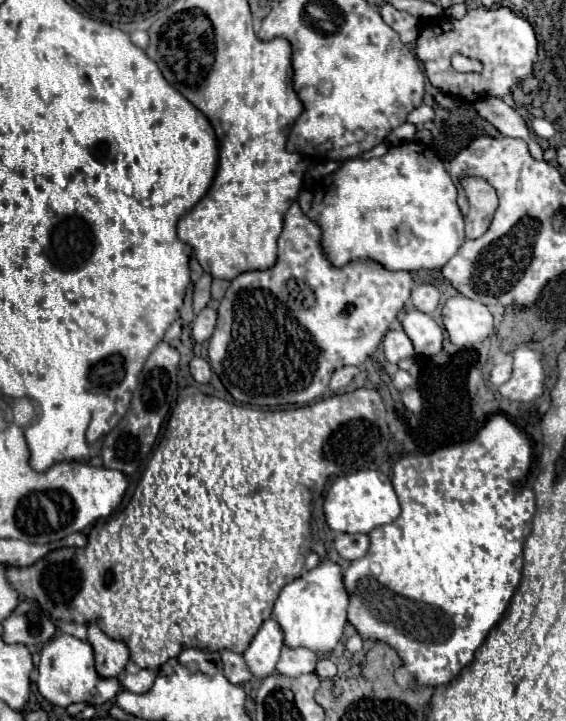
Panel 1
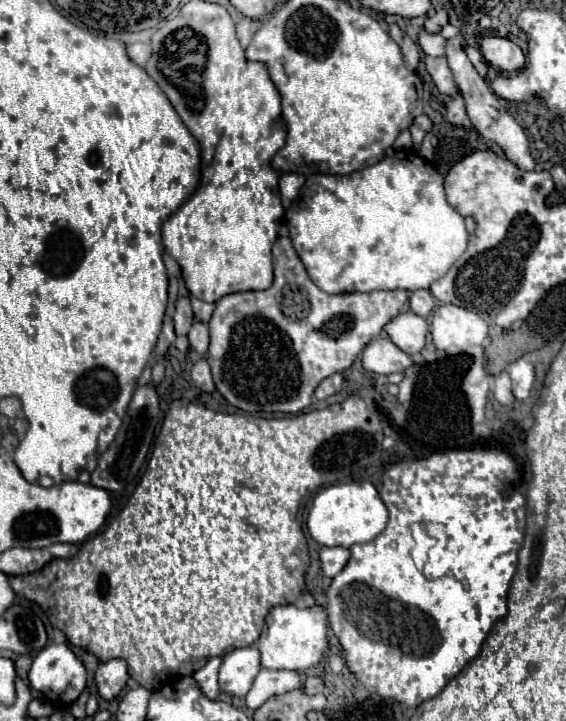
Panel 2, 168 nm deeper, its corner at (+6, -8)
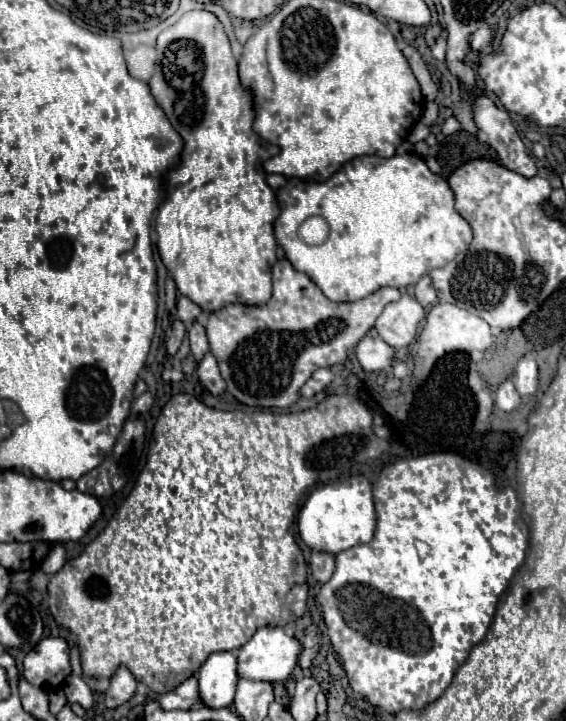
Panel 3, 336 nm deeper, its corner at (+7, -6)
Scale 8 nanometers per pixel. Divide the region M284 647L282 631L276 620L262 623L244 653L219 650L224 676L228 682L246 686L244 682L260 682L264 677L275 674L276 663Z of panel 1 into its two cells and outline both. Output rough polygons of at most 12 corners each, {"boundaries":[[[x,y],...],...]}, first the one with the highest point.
{"boundaries":[[[264,621],[242,653],[254,681],[275,674],[283,635]],[[219,650],[228,682],[252,682],[242,653]]]}

